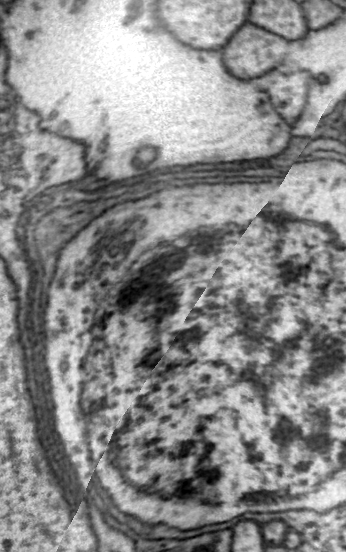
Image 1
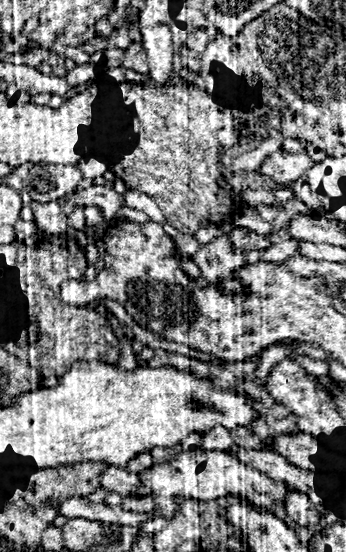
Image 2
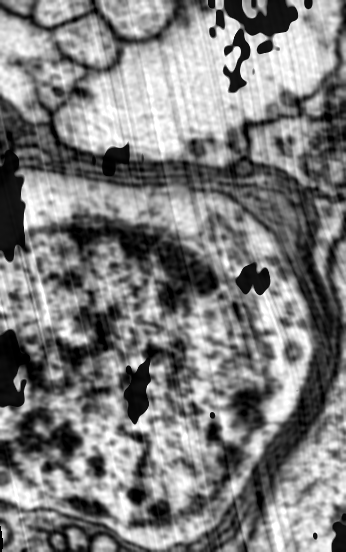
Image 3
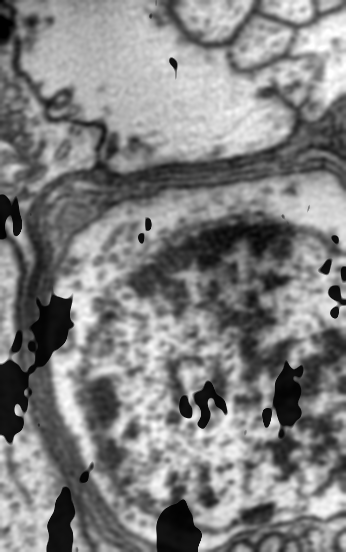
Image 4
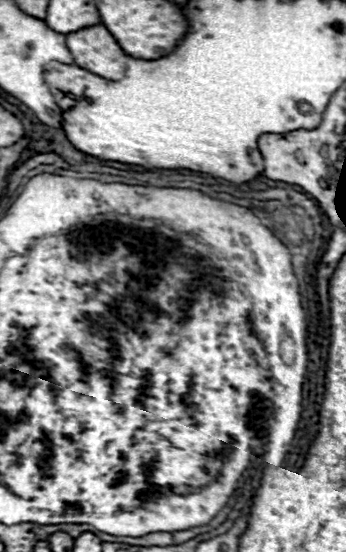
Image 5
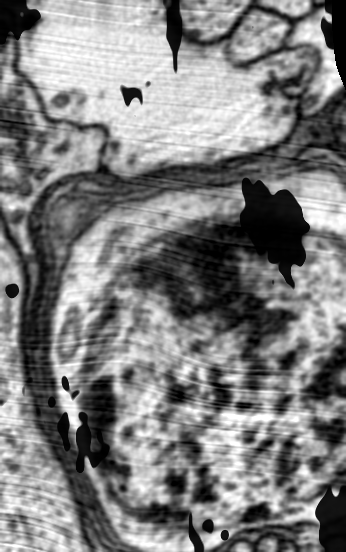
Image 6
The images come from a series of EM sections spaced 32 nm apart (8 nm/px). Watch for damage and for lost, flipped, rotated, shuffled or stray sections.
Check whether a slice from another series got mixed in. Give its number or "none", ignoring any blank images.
2

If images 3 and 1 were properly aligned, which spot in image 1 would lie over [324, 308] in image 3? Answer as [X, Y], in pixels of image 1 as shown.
[31, 318]

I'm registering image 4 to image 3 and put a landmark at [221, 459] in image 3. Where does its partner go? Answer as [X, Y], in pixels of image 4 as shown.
[121, 456]

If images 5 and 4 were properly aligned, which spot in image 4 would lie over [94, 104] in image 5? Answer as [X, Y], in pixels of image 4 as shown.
[264, 98]

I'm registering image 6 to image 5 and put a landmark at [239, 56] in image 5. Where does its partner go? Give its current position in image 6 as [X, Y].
[123, 47]

